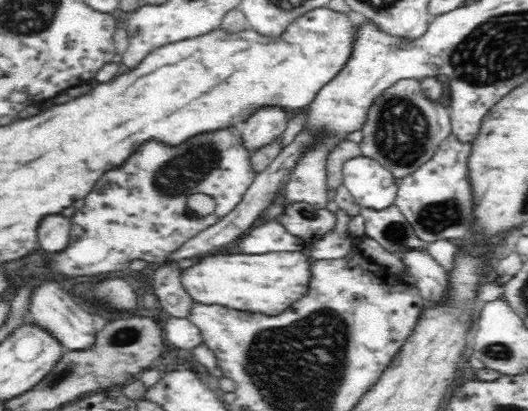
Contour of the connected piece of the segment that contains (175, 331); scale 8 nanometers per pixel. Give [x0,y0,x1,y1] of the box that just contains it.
[164,316,203,355]

